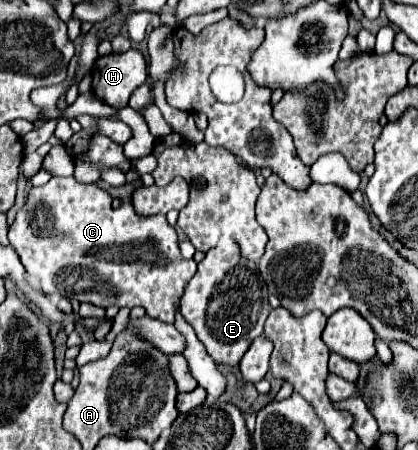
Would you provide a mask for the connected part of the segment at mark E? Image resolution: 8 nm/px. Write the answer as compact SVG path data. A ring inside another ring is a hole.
M221 239L217 247L209 249L199 263L195 277L181 299L181 315L195 329L207 353L225 365L237 365L253 339L263 333L265 319L271 311L267 285L261 279L257 265L241 255L235 239Z

